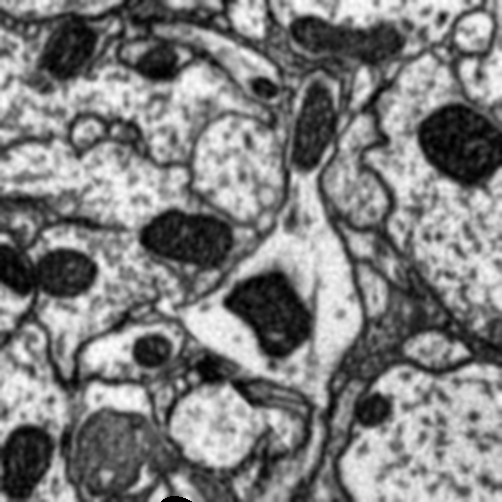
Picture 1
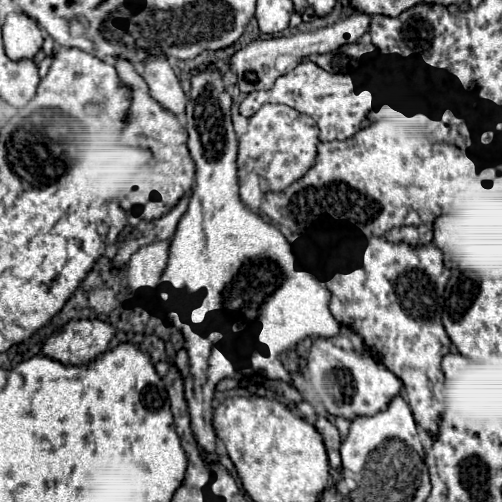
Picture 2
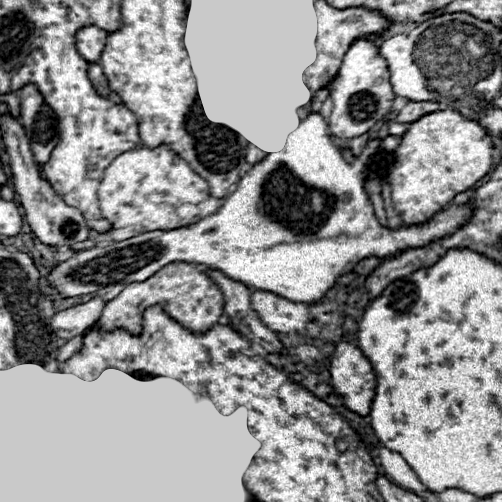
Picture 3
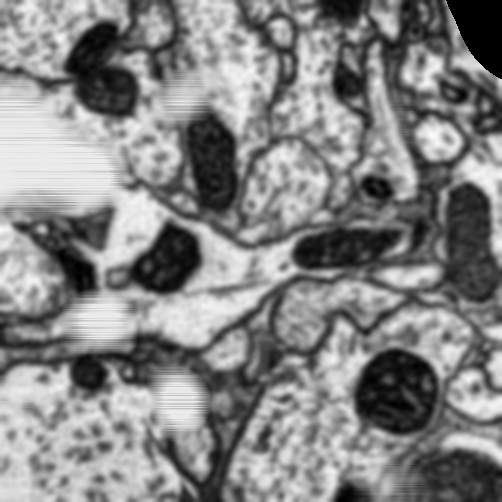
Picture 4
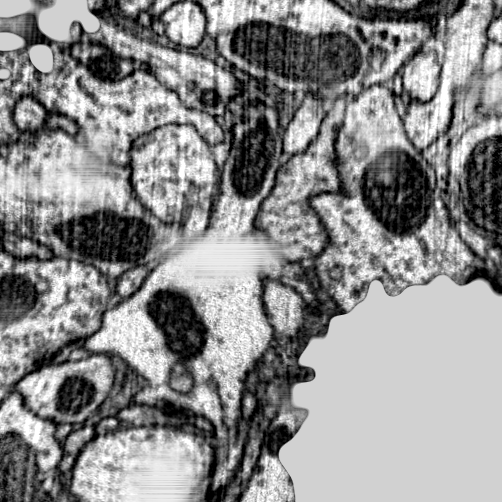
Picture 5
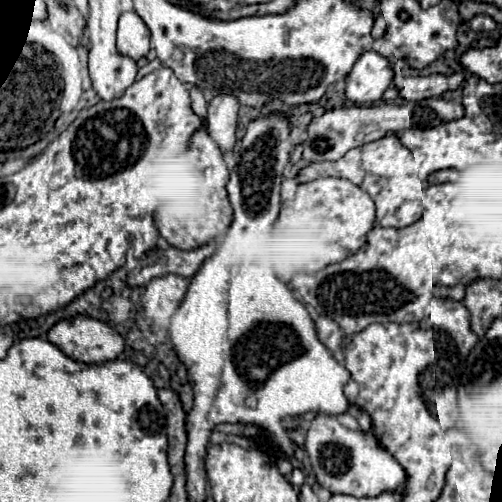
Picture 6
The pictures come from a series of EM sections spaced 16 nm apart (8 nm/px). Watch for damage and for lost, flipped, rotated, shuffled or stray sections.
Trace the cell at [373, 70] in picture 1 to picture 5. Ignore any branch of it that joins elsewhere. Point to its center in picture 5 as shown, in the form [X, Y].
[305, 126]

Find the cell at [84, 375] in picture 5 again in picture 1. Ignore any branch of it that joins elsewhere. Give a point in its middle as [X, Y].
[136, 351]

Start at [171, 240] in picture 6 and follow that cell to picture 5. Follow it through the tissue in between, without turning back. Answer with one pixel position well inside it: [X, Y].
[293, 228]

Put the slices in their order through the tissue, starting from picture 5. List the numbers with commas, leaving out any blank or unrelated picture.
5, 2, 4, 6, 3, 1

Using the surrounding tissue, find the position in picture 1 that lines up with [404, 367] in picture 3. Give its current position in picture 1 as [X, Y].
[435, 399]

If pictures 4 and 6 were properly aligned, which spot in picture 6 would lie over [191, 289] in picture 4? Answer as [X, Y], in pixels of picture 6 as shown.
[231, 331]

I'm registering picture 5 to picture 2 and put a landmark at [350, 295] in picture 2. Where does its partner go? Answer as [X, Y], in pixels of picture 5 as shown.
[80, 312]

